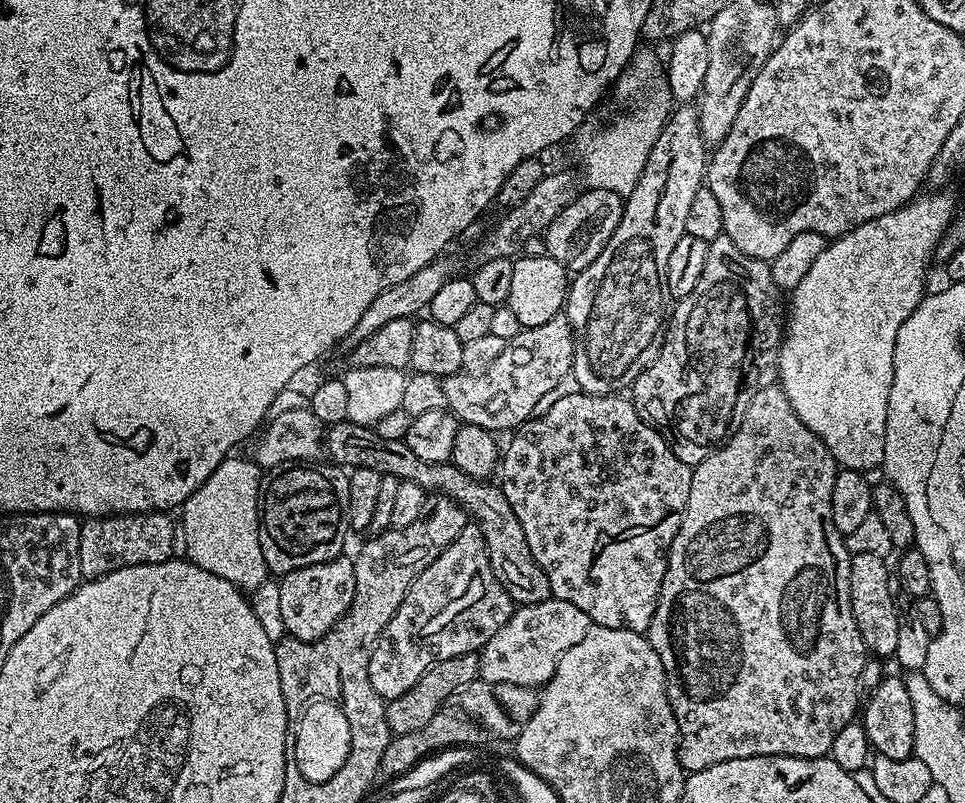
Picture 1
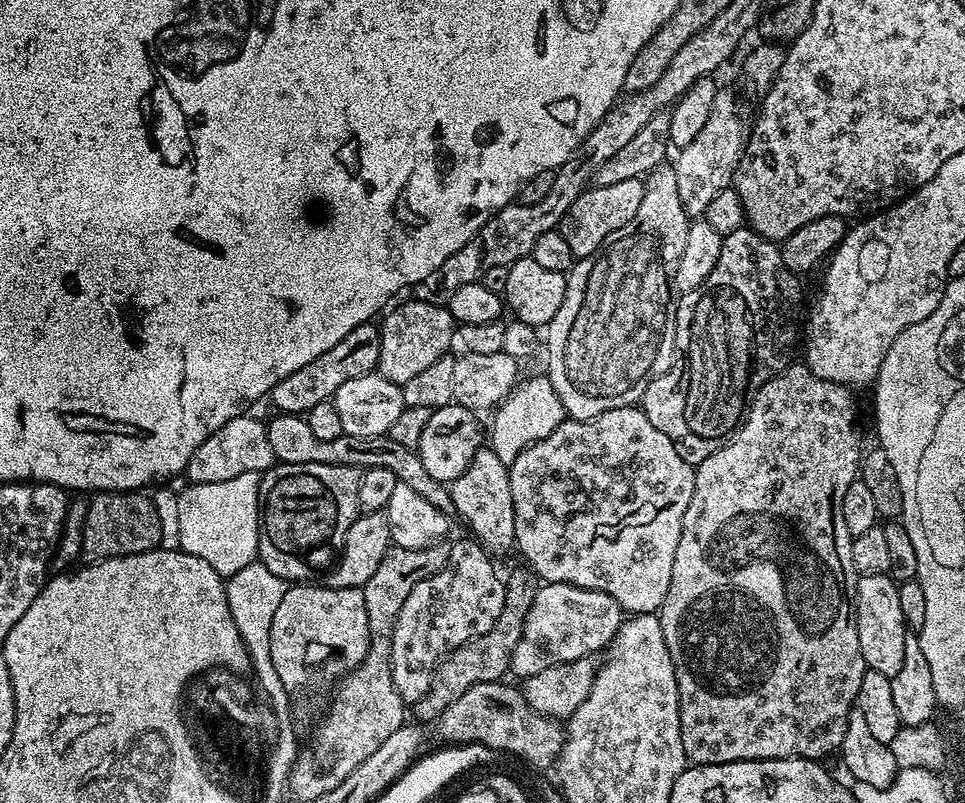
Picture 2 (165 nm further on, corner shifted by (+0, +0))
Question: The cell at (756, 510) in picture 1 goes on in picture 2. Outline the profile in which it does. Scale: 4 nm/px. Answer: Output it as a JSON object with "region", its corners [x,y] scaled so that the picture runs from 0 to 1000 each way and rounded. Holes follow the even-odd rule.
{"region":[[[822,451],[822,452],[820,452],[820,453],[818,453],[818,455],[817,455],[817,457],[815,457],[815,458],[812,458],[812,460],[811,460],[811,461],[810,461],[810,462],[808,462],[808,465],[806,465],[806,466],[805,466],[805,468],[803,468],[803,469],[802,469],[802,471],[798,471],[798,472],[797,472],[797,473],[795,473],[795,476],[794,476],[794,477],[793,477],[793,478],[792,478],[792,479],[791,479],[791,481],[789,481],[789,483],[784,483],[784,484],[782,484],[782,488],[781,488],[781,492],[780,492],[780,493],[779,493],[779,494],[778,494],[778,498],[777,498],[777,502],[776,502],[776,504],[775,504],[775,507],[774,507],[774,509],[773,509],[773,517],[772,517],[772,519],[771,519],[771,522],[770,522],[770,524],[769,524],[769,527],[768,527],[768,529],[767,529],[767,532],[766,532],[766,533],[764,533],[764,534],[763,534],[763,537],[762,537],[762,538],[760,538],[760,539],[759,539],[759,542],[758,542],[758,543],[755,543],[755,544],[754,544],[754,547],[753,547],[753,548],[751,548],[751,549],[750,549],[750,554],[749,554],[749,555],[747,555],[747,558],[745,558],[745,559],[744,559],[744,560],[740,560],[740,565],[736,565],[736,570],[732,570],[732,572],[731,572],[731,573],[728,573],[728,574],[727,574],[727,577],[725,577],[725,578],[722,578],[722,579],[720,579],[720,584],[721,584],[721,594],[720,594],[720,595],[719,595],[719,615],[715,615],[715,630],[711,630],[711,640],[710,640],[710,641],[709,641],[709,644],[708,644],[708,645],[707,645],[707,665],[706,665],[706,666],[705,666],[705,669],[704,669],[704,670],[703,670],[703,685],[698,685],[698,710],[697,710],[697,711],[696,711],[696,714],[695,714],[695,715],[694,715],[694,735],[690,735],[690,745],[689,745],[689,746],[688,746],[688,748],[687,748],[687,750],[686,750],[686,755],[685,755],[685,756],[684,756],[684,761],[683,761],[683,763],[682,763],[682,766],[683,766],[683,770],[684,770],[684,778],[685,778],[685,780],[686,780],[686,795],[687,795],[687,796],[688,796],[688,798],[689,798],[689,800],[690,800],[690,809],[694,809],[694,824],[698,824],[698,844],[699,844],[699,846],[701,846],[701,848],[702,848],[702,849],[703,849],[703,869],[704,869],[704,870],[705,870],[705,913],[706,913],[706,914],[707,914],[707,934],[708,934],[708,935],[709,935],[709,944],[710,944],[710,948],[713,948],[713,949],[716,949],[716,950],[717,950],[717,951],[718,951],[718,953],[722,953],[722,951],[755,951],[755,950],[756,950],[756,949],[765,949],[765,948],[766,948],[766,946],[820,946],[820,945],[822,945],[822,944],[824,944],[824,945],[826,945],[826,946],[845,946],[845,948],[847,948],[847,949],[850,949],[850,948],[853,948],[853,946],[854,946],[854,945],[855,945],[855,944],[854,944],[854,943],[853,943],[853,941],[858,941],[858,940],[860,940],[860,939],[861,939],[861,936],[862,936],[862,940],[863,940],[863,938],[865,938],[865,936],[866,936],[866,935],[867,935],[867,933],[869,933],[869,929],[870,929],[870,925],[872,925],[872,924],[873,924],[873,919],[874,919],[874,918],[875,918],[875,915],[876,915],[876,914],[877,914],[877,904],[878,904],[878,903],[879,903],[879,895],[880,895],[880,894],[881,894],[881,889],[882,889],[882,888],[883,888],[883,884],[884,884],[884,882],[886,882],[886,880],[887,880],[887,870],[888,870],[888,869],[889,869],[889,854],[893,854],[893,844],[894,844],[894,843],[895,843],[895,838],[896,838],[896,836],[897,836],[897,833],[896,833],[896,831],[895,831],[895,821],[894,821],[894,819],[893,819],[893,808],[891,808],[891,806],[889,806],[889,785],[888,785],[888,783],[887,783],[887,768],[886,768],[886,766],[885,766],[885,733],[886,733],[886,731],[887,731],[887,725],[888,725],[888,721],[889,721],[889,714],[888,714],[888,710],[887,710],[887,706],[886,706],[886,705],[885,705],[885,700],[884,700],[884,699],[883,699],[883,696],[882,696],[882,695],[881,695],[881,680],[882,680],[882,679],[883,679],[883,670],[884,670],[884,667],[882,667],[882,666],[881,666],[881,665],[880,665],[880,664],[879,664],[879,661],[878,661],[878,660],[877,660],[877,650],[876,650],[876,649],[875,649],[875,646],[874,646],[874,645],[873,645],[873,620],[877,620],[877,610],[878,610],[878,609],[879,609],[879,608],[880,608],[880,606],[881,606],[881,605],[882,605],[882,603],[883,603],[883,601],[884,601],[884,600],[886,600],[886,599],[887,599],[887,598],[888,598],[888,597],[889,597],[889,589],[890,589],[890,585],[891,585],[891,575],[892,575],[892,572],[893,572],[893,557],[892,557],[892,558],[891,558],[891,538],[890,538],[890,535],[889,535],[889,534],[887,534],[887,498],[886,498],[886,496],[885,496],[885,494],[883,494],[883,488],[884,488],[884,484],[883,484],[883,483],[882,483],[882,482],[880,482],[880,479],[877,479],[877,478],[865,478],[865,477],[864,477],[864,476],[860,476],[860,474],[859,474],[859,473],[853,473],[853,472],[852,472],[852,471],[848,471],[848,469],[847,469],[847,468],[845,468],[845,466],[842,466],[842,465],[841,465],[841,463],[840,463],[840,461],[838,461],[838,458],[837,458],[837,455],[836,455],[836,452],[833,452],[833,451],[829,451],[829,453],[828,453],[828,451]]]}

